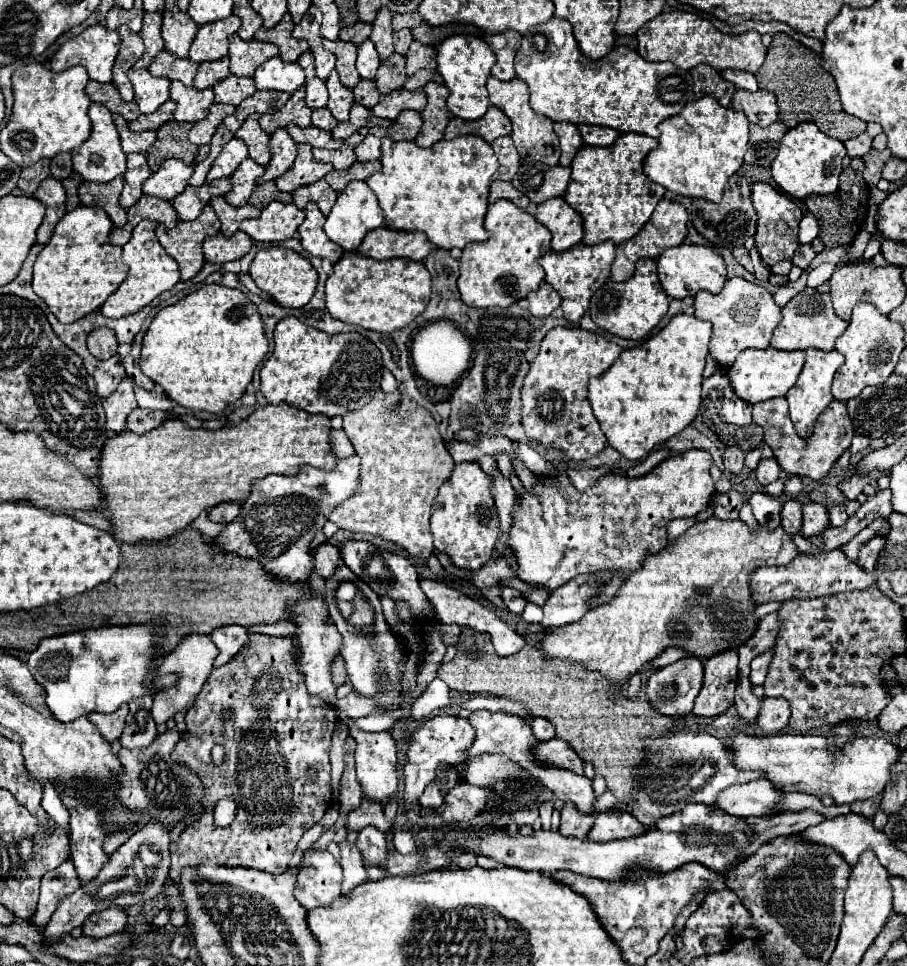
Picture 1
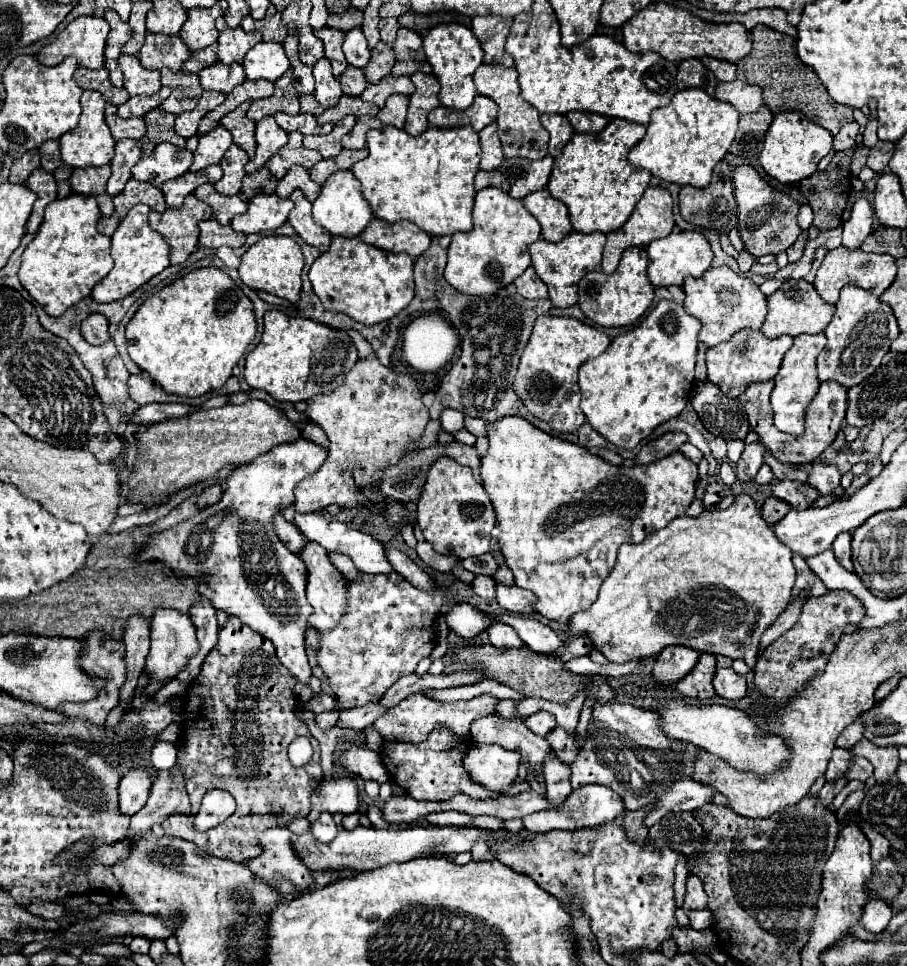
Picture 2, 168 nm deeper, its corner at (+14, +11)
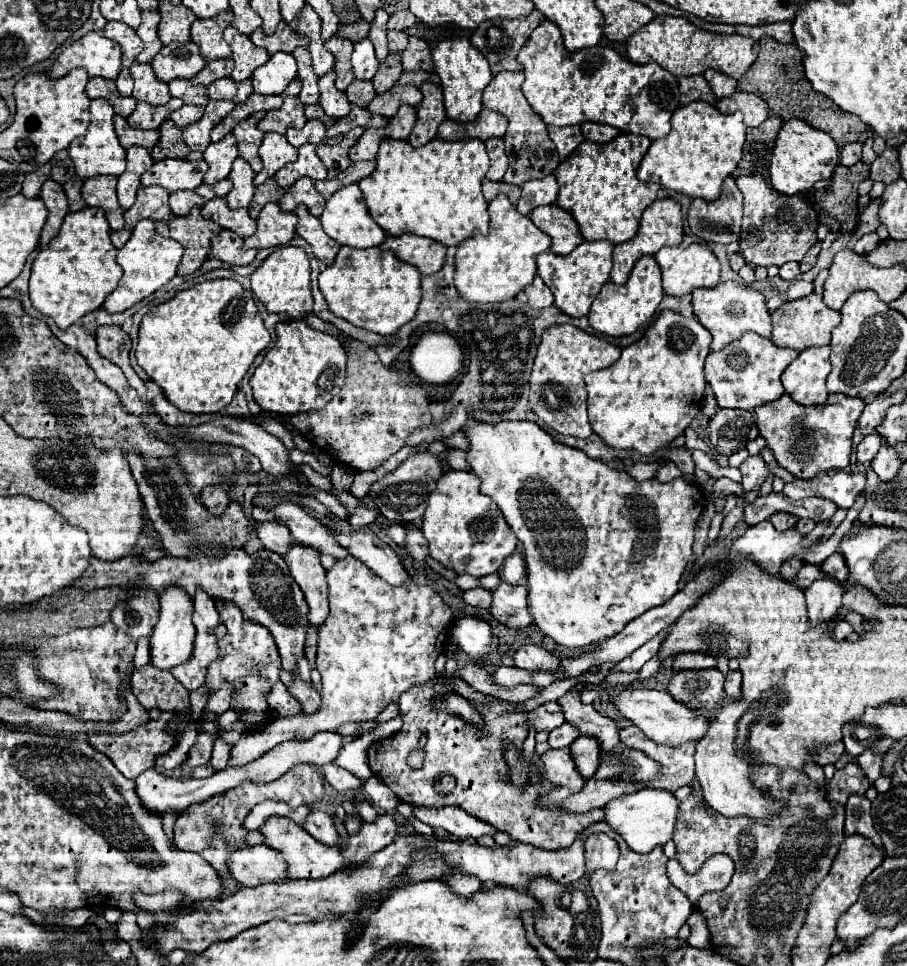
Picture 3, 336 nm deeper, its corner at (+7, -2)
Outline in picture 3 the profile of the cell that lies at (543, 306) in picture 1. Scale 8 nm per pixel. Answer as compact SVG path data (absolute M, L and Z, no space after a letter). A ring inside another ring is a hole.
M537 275L535 281L531 285L527 285L523 289L523 293L527 295L527 303L533 309L545 309L553 305L553 293L547 289L547 285L541 281L541 277Z

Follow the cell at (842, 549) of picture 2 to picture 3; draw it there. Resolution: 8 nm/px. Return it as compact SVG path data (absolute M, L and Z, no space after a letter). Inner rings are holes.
M837 551L833 553L831 557L827 557L823 563L821 563L821 569L825 569L825 573L829 573L833 579L841 579L843 583L847 583L847 577L849 577L849 567L843 559L843 555Z

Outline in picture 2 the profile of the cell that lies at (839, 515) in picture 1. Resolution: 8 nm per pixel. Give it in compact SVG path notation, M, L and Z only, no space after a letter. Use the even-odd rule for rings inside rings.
M816 462L812 464L810 468L810 474L808 474L808 482L820 492L820 494L832 494L834 488L840 486L840 472L836 466L830 466L830 464L822 464L822 462Z

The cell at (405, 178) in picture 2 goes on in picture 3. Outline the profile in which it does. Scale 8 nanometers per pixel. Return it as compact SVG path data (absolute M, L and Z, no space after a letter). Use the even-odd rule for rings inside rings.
M435 137L415 149L409 141L383 139L377 169L359 183L375 223L389 235L415 233L443 245L459 245L475 231L487 233L489 215L481 183L489 171L485 143L479 139L445 141Z

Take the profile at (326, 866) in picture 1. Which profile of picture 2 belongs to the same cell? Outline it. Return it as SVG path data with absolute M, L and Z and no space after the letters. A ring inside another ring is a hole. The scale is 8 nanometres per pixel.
M268 828L262 834L258 834L256 840L262 848L262 854L246 862L252 874L266 880L268 884L274 884L276 872L298 888L308 888L312 884L310 870L296 856L290 844L290 832L286 834L284 828Z

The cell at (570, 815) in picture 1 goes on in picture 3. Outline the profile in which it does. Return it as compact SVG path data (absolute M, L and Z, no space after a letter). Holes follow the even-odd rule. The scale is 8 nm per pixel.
M569 747L565 749L549 749L543 757L545 779L549 779L557 787L567 787L571 793L579 793L585 785L585 779L577 773L573 759L569 755Z

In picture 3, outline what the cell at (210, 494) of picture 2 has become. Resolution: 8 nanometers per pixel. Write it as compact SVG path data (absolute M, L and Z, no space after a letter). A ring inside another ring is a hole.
M211 485L211 487L205 487L205 489L201 491L201 503L205 505L205 509L207 509L211 515L223 515L225 509L227 509L227 505L231 503L231 499L229 499L225 487Z

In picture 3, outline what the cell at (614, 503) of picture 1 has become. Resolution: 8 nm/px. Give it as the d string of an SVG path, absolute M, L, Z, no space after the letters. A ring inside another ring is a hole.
M467 421L463 431L467 433L467 437L471 441L467 461L471 465L471 471L481 479L483 495L489 495L497 503L505 521L509 523L515 537L523 545L523 555L525 555L525 565L527 565L527 585L529 585L529 595L527 595L529 613L535 619L535 625L545 635L549 635L555 643L571 647L571 649L585 647L589 643L599 643L599 641L611 637L611 633L619 633L625 627L625 623L629 623L633 617L639 617L641 613L649 611L651 607L663 605L679 591L681 575L691 559L693 527L695 527L695 521L705 507L705 493L701 491L699 485L687 483L683 477L677 477L669 483L659 483L657 479L647 479L647 481L639 483L631 475L627 475L625 471L611 469L603 461L591 459L579 449L557 443L547 431L543 431L537 423L531 423L531 421L499 421L499 423Z

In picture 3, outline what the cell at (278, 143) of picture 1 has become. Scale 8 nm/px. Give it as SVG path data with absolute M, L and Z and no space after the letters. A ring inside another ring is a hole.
M267 133L263 137L259 157L263 161L263 169L255 175L255 185L261 185L265 179L273 177L277 169L297 159L297 149L289 145L289 141L279 133Z

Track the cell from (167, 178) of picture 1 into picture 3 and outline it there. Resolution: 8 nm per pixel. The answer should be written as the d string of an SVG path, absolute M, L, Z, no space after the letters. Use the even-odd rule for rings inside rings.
M163 159L151 165L151 169L147 169L141 177L141 185L159 185L163 189L167 189L169 193L173 191L181 191L181 189L197 189L203 183L203 175L207 173L207 165L205 161L187 161L187 159Z

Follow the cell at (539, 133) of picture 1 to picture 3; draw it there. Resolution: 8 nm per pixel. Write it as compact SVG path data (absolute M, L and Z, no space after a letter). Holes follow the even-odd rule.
M503 71L499 75L495 75L489 85L483 91L483 105L487 109L499 111L503 117L507 117L509 127L507 133L503 137L505 141L505 153L509 159L509 169L503 177L503 181L513 183L513 185L521 185L529 179L541 179L549 173L553 173L559 165L559 157L555 151L553 141L547 135L547 125L543 123L543 119L531 109L531 105L527 103L523 91L523 73L513 73L513 71Z

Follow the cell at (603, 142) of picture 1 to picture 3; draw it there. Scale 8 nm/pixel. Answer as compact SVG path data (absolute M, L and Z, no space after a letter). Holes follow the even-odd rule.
M583 123L581 129L583 129L585 139L595 141L595 143L607 143L621 133L619 129L613 129L611 125L603 125L603 123Z

